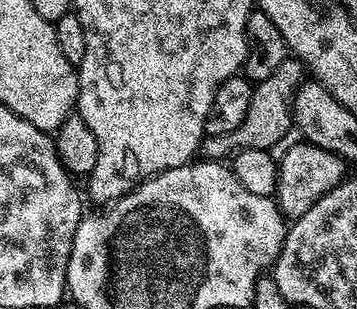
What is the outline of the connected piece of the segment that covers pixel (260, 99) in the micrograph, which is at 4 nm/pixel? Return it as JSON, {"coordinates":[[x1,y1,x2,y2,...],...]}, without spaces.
{"coordinates":[[287,56,283,60,283,64,279,64,279,68,275,68,275,72,271,76,267,76,267,80,254,85,253,95,251,96,251,108,247,108,247,116,243,116,243,122,239,124,239,128,235,128,235,132,231,132,230,134,208,135,199,147,200,153,209,160,225,160,236,154,238,150,246,150,247,148,272,151,273,146,279,144,279,140,283,140,283,136,287,136,289,130,294,129,293,104,291,99,297,87,306,81,306,78,307,71,302,66,301,61,292,56]]}

